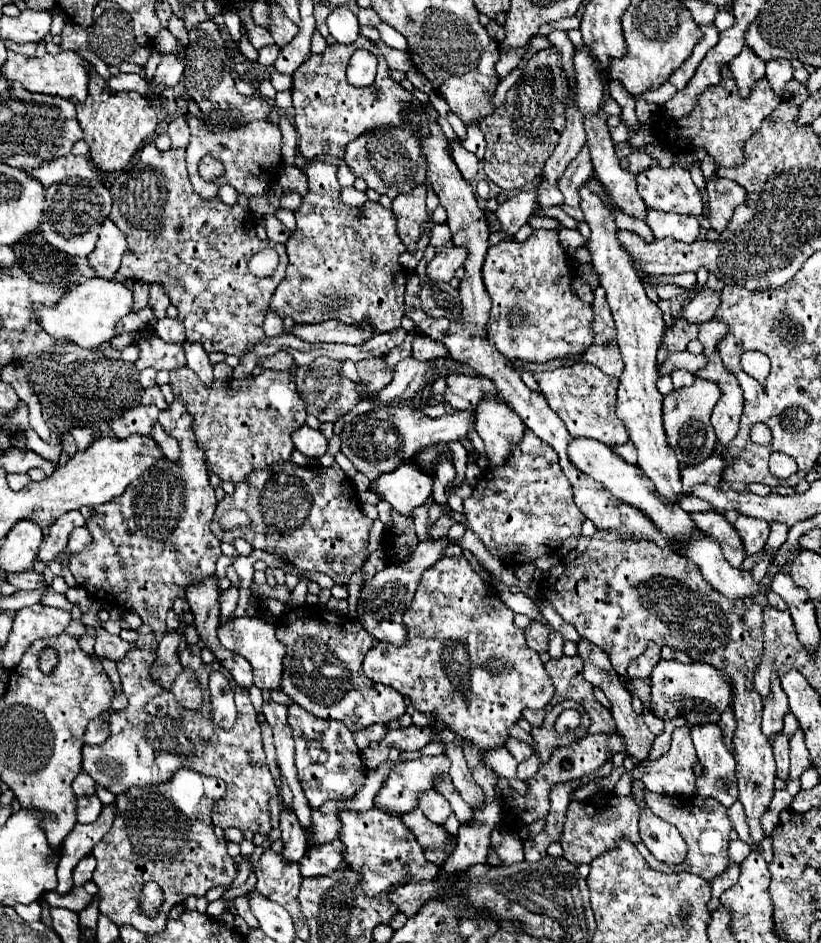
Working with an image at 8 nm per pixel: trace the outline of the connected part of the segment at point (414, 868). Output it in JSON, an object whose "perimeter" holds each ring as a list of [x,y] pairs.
{"perimeter":[[[377,808],[365,810],[361,814],[353,810],[341,810],[341,830],[339,840],[345,846],[345,860],[351,868],[363,874],[361,888],[367,896],[377,896],[385,892],[391,884],[399,886],[403,880],[433,880],[440,868],[425,860],[423,848],[417,844],[415,836],[401,822],[399,816],[389,816]]]}

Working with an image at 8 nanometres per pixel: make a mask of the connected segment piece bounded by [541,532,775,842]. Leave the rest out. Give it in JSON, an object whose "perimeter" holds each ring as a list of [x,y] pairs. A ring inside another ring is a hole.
{"perimeter":[[[597,532],[593,538],[579,538],[577,548],[551,568],[541,594],[565,622],[575,626],[579,636],[609,654],[619,676],[627,674],[631,658],[637,658],[651,640],[685,650],[693,660],[705,660],[731,676],[737,684],[733,704],[737,728],[731,752],[737,762],[739,802],[745,806],[751,838],[761,842],[765,832],[759,818],[773,798],[775,780],[771,744],[761,732],[763,702],[753,686],[753,674],[761,662],[763,608],[749,598],[725,598],[705,582],[701,570],[687,558],[667,548],[657,548],[649,540],[623,542],[615,532]]]}

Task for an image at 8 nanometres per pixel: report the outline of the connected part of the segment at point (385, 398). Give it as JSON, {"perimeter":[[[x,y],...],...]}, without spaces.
{"perimeter":[[[405,358],[395,366],[393,382],[385,386],[375,398],[377,406],[389,406],[391,402],[409,400],[415,396],[417,390],[421,390],[429,380],[433,380],[433,368],[429,362],[417,362],[415,358]]]}

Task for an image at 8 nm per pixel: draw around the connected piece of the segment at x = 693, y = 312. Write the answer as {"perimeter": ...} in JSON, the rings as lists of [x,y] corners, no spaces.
{"perimeter":[[[699,290],[699,294],[695,294],[693,302],[689,302],[683,308],[683,318],[691,324],[703,324],[709,318],[715,316],[717,304],[721,304],[721,292],[713,292],[713,290]]]}

